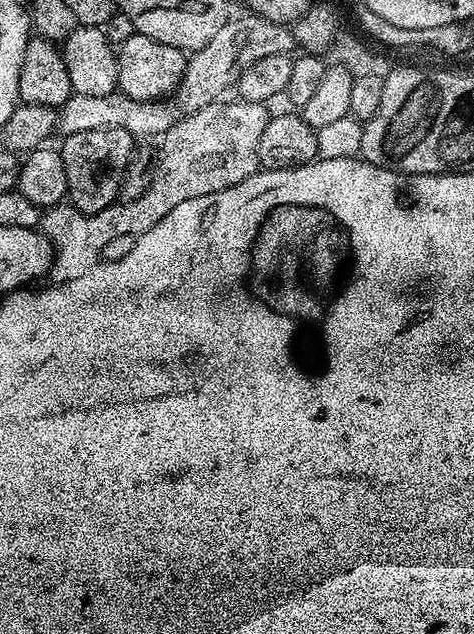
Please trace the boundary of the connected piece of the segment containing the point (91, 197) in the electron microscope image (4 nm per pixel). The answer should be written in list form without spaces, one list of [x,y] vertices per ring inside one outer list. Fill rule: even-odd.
[[[87,129],[87,133],[71,133],[60,141],[63,169],[67,169],[68,202],[85,215],[98,215],[110,203],[118,202],[124,173],[132,159],[134,135],[127,129]]]

